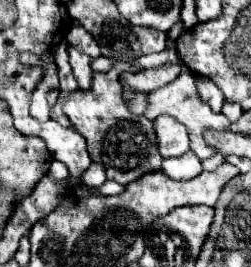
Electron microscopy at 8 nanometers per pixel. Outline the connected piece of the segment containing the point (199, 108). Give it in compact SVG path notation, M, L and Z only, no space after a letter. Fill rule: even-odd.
M186 66L182 68L180 76L178 76L174 82L170 82L170 84L166 84L166 86L162 86L162 88L150 92L148 100L150 100L150 108L148 108L148 112L146 112L144 116L146 116L148 120L156 120L160 114L170 114L170 116L174 116L176 120L180 120L180 122L188 128L188 134L190 134L190 150L192 150L200 160L210 158L212 154L216 154L216 148L210 148L210 146L206 144L202 132L204 132L204 130L218 130L218 132L230 130L230 120L228 120L224 114L214 114L214 112L210 110L210 106L200 100L198 92L196 92L196 78L194 78L194 74L192 74Z

